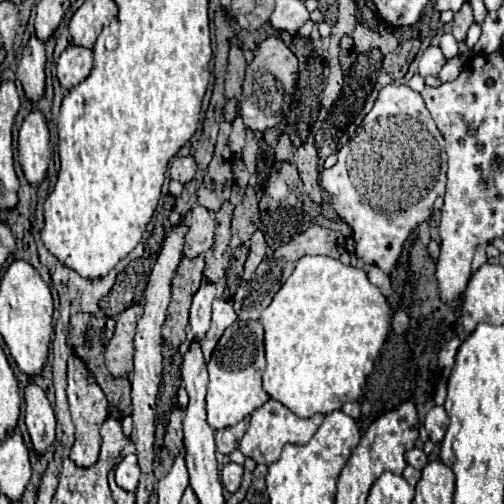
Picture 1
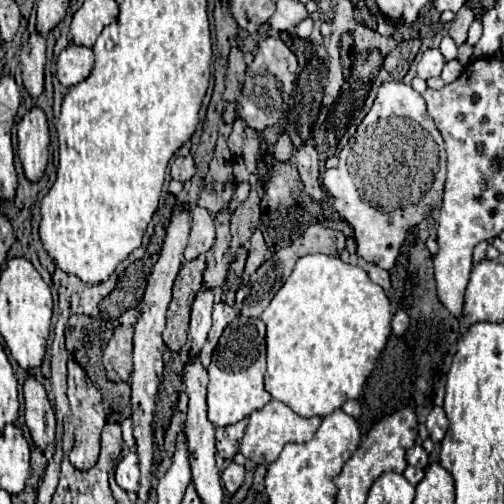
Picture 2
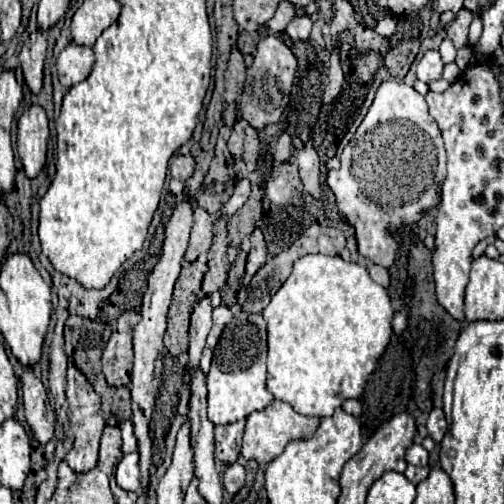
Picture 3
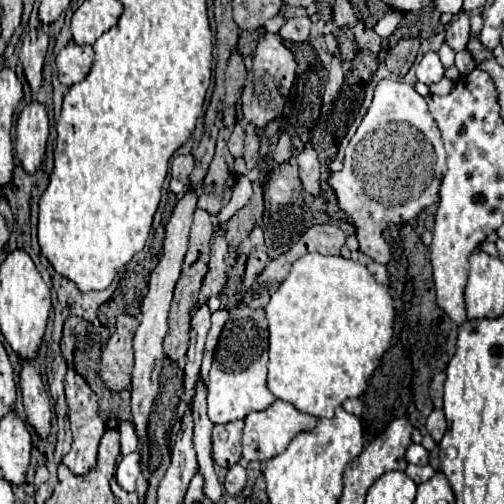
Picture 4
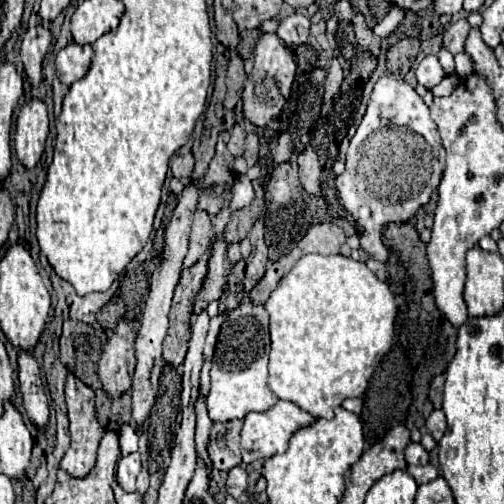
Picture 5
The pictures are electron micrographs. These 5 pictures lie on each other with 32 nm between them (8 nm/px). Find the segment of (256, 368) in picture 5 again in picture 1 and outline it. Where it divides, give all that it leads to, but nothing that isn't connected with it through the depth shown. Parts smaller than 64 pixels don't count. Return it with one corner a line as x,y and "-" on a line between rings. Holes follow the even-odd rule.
236,320
220,338
216,344
212,358
208,362
210,382
208,382
208,394
206,394
206,422
212,430
228,428
232,424
238,424
248,414
252,414
256,408
260,408
264,402
270,400
270,396
262,388
262,374
266,368
264,360
264,330
258,320
242,322

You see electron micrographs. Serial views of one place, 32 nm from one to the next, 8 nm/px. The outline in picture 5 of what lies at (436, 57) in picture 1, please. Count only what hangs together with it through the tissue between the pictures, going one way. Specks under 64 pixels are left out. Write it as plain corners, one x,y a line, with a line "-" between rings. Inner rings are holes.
432,54
426,56
426,58
418,64
418,68
416,68
418,84
422,84
422,86
426,86
426,88
432,88
432,86
440,84
440,80
442,80
444,76
446,76
446,74
444,74
438,58
432,56

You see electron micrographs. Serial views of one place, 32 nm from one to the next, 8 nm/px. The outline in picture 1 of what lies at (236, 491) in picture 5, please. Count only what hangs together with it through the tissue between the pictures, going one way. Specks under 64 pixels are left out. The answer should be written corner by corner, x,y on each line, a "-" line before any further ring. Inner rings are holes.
228,462
224,468
222,468
222,484
224,488
234,494
238,488
240,488
240,482
242,482
242,474
244,474
244,468
234,464
234,462

